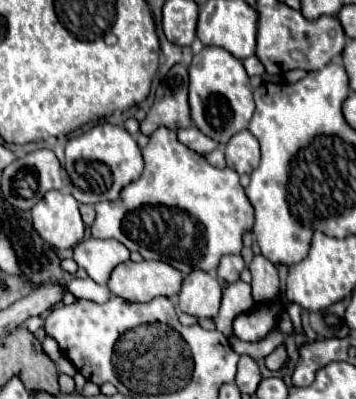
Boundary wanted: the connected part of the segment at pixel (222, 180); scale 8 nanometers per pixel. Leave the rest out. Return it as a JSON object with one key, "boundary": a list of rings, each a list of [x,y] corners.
{"boundary":[[[159,127],[143,149],[145,171],[141,179],[129,183],[115,201],[103,201],[95,205],[97,219],[91,225],[91,233],[97,239],[117,239],[129,251],[141,253],[143,259],[163,261],[181,273],[191,273],[195,269],[213,273],[223,255],[239,255],[243,249],[241,237],[245,231],[253,229],[255,217],[253,207],[239,183],[239,175],[231,169],[217,169],[207,163],[205,155],[187,149],[179,139],[177,131]]]}

